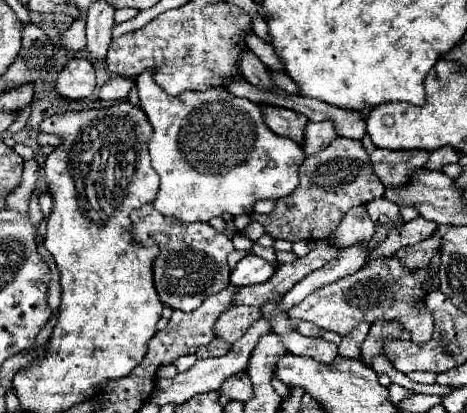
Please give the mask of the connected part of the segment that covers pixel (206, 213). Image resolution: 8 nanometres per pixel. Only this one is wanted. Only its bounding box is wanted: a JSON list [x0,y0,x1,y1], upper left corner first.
[136,72,306,222]

